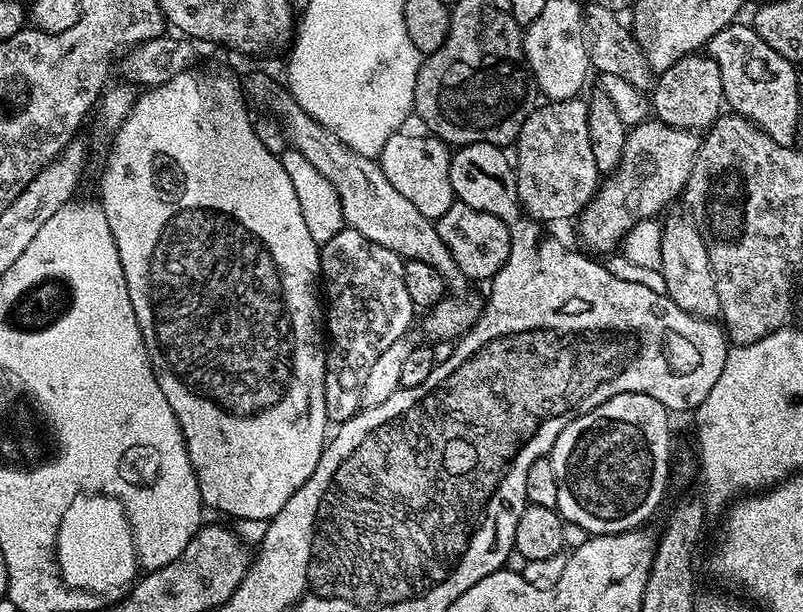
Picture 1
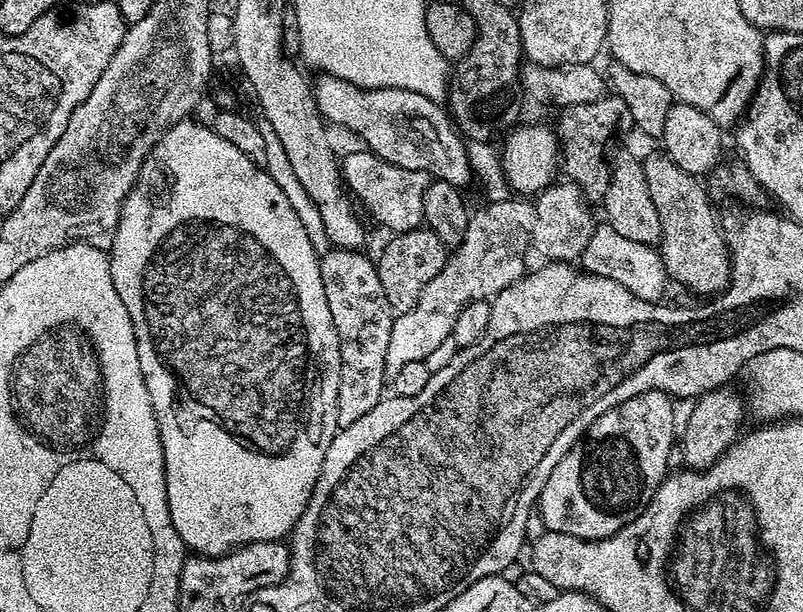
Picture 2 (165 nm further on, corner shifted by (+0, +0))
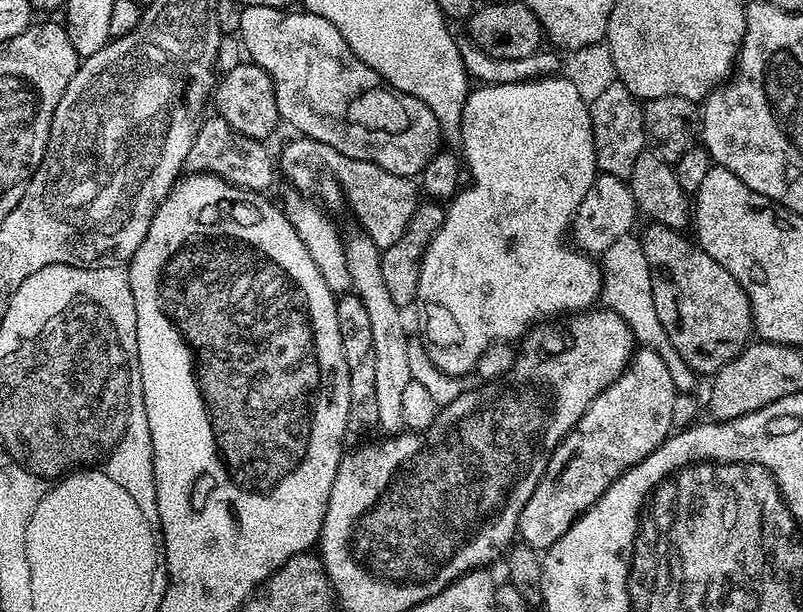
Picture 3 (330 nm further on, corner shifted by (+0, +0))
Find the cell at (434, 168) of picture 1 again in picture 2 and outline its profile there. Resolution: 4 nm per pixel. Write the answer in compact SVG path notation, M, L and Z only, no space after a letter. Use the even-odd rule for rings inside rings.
M361 150L343 157L342 175L355 199L364 203L363 211L368 211L378 223L385 224L389 233L409 232L424 224L424 199L430 178L422 170L406 170Z

